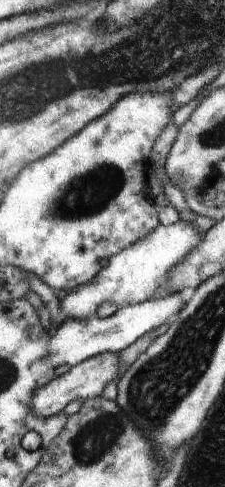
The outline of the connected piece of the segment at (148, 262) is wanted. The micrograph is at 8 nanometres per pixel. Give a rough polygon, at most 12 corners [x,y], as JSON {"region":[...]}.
{"region":[[181,219],[112,255],[60,313],[88,319],[102,303],[155,296],[202,241]]}

